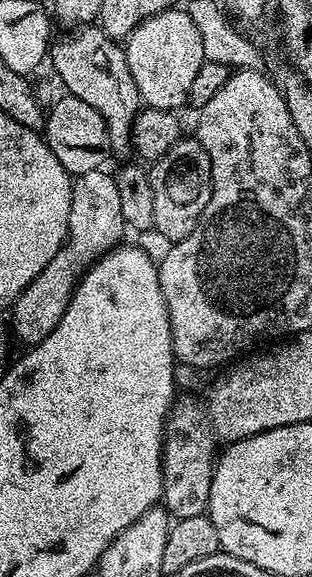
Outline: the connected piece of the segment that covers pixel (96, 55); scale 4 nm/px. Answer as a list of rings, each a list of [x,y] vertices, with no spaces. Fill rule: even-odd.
[[[93,23],[91,25],[82,25],[71,30],[72,33],[69,37],[64,37],[60,42],[57,40],[55,44],[51,46],[50,49],[50,65],[56,68],[56,73],[60,76],[60,81],[65,85],[67,92],[73,97],[82,99],[82,103],[90,103],[90,107],[94,107],[94,111],[98,111],[98,115],[102,115],[102,119],[106,123],[106,131],[108,132],[108,147],[113,158],[115,157],[124,157],[120,159],[128,159],[133,156],[134,150],[132,148],[132,127],[133,121],[136,118],[137,114],[142,108],[142,102],[140,100],[140,92],[138,91],[137,83],[134,81],[134,77],[130,73],[130,63],[126,63],[126,55],[124,54],[124,45],[121,44],[119,40],[115,37],[108,37],[102,32],[99,24]]]

